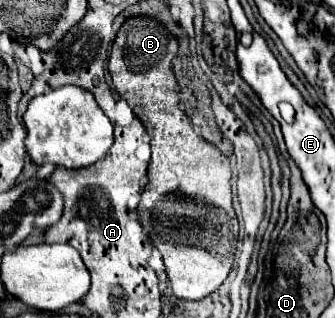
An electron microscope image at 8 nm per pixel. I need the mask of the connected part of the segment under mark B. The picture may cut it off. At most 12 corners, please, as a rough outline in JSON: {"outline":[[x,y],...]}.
{"outline":[[132,16],[108,60],[150,134],[138,220],[174,296],[232,268],[230,160],[178,108],[178,40]]}

